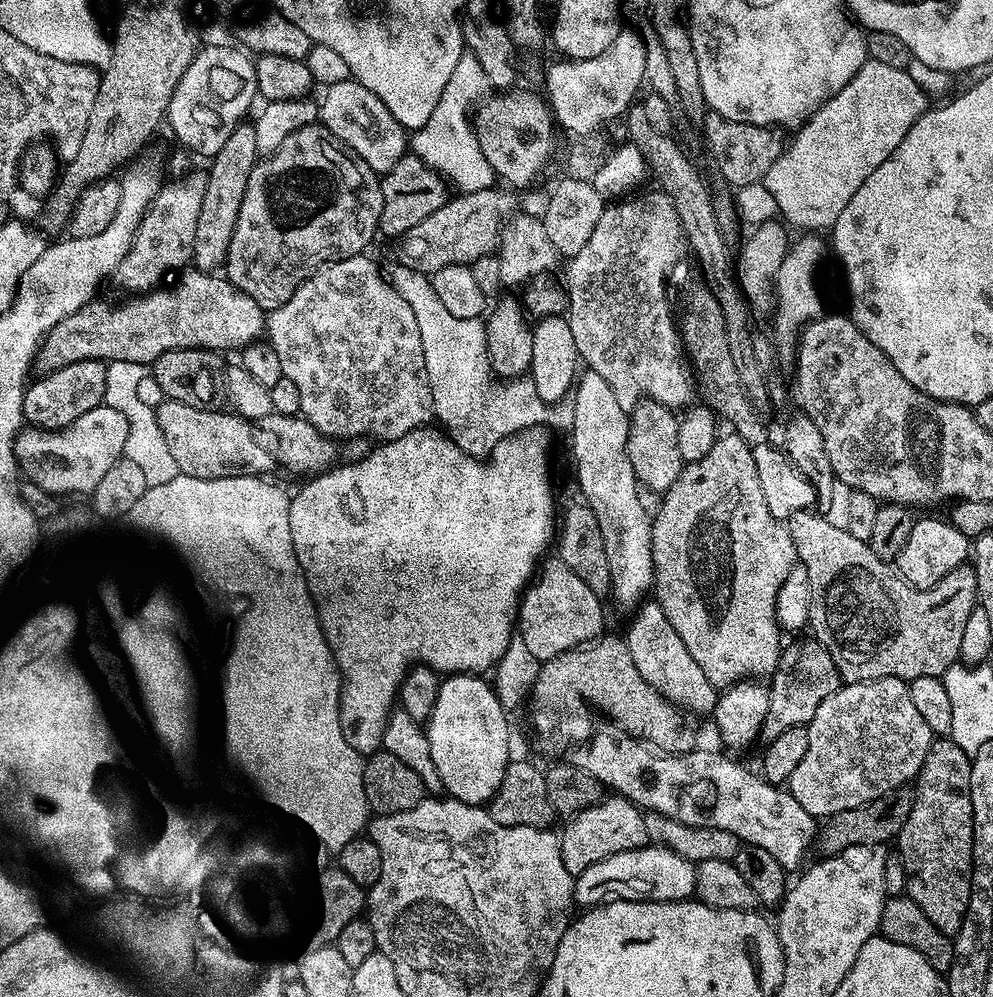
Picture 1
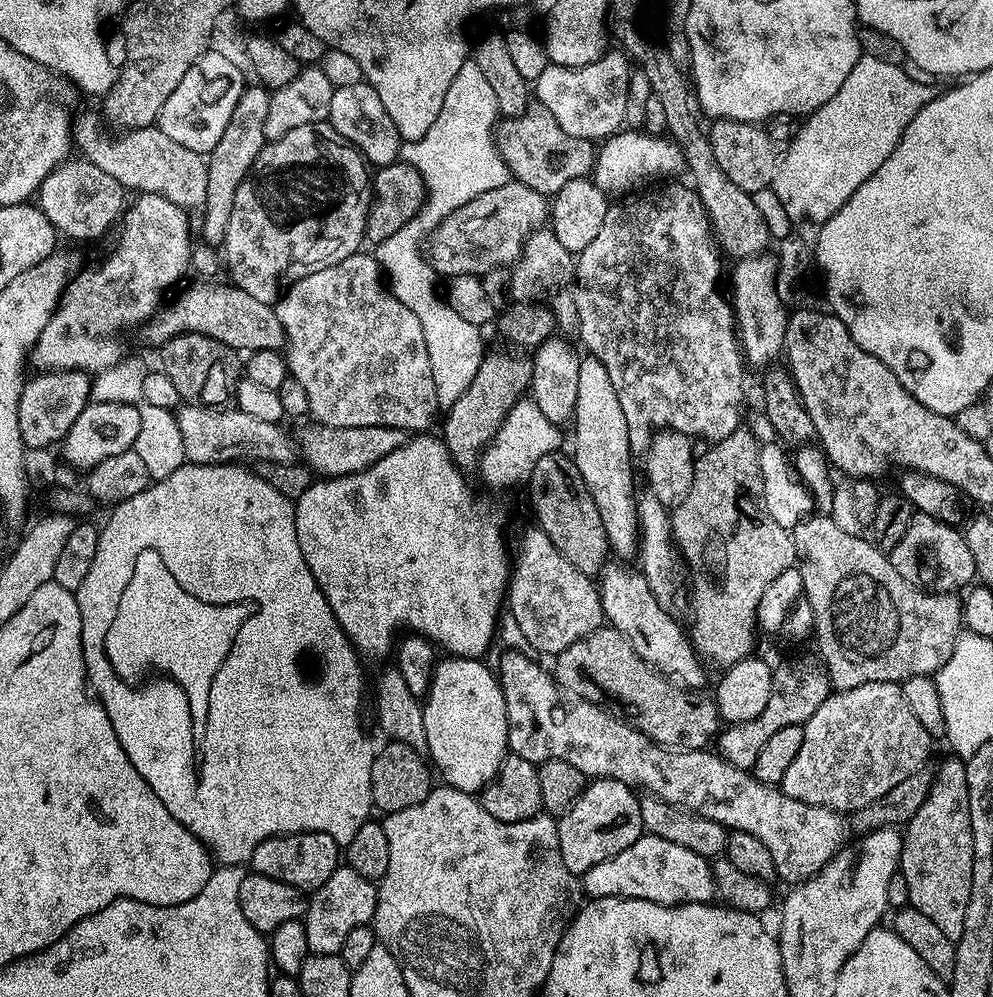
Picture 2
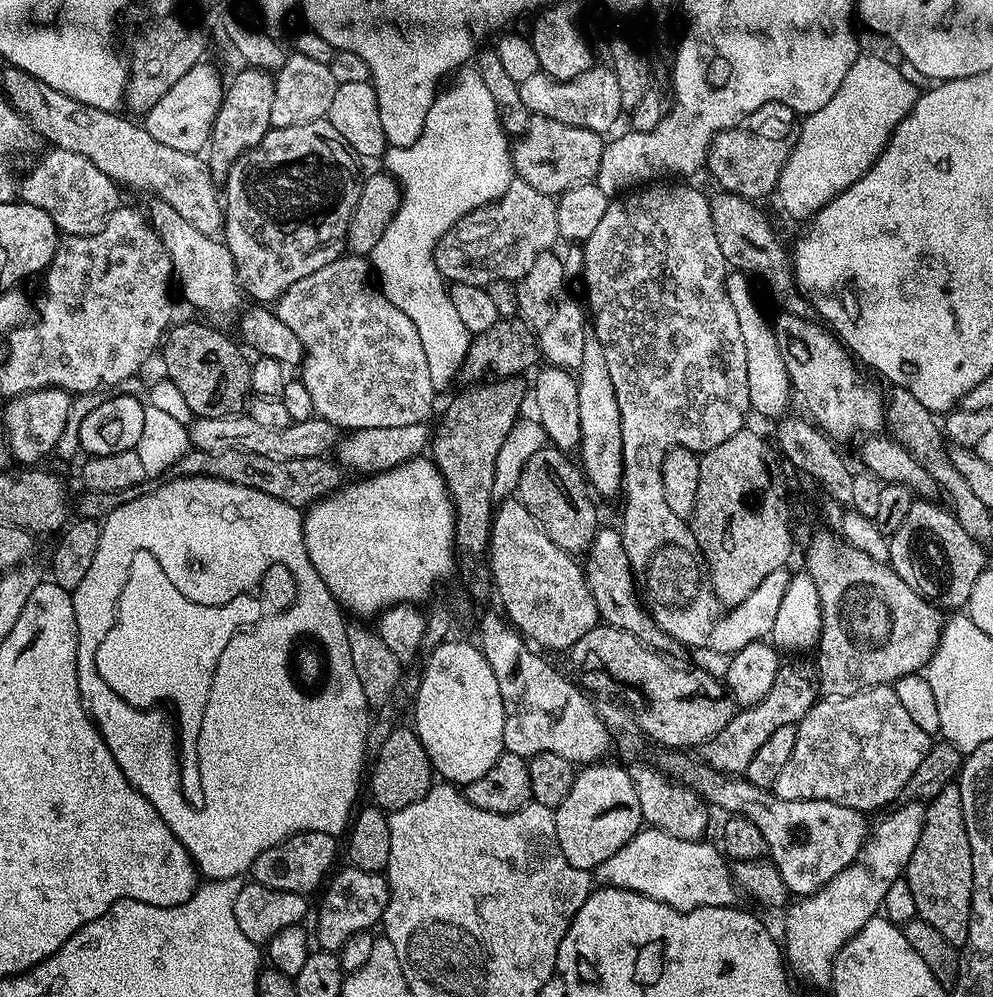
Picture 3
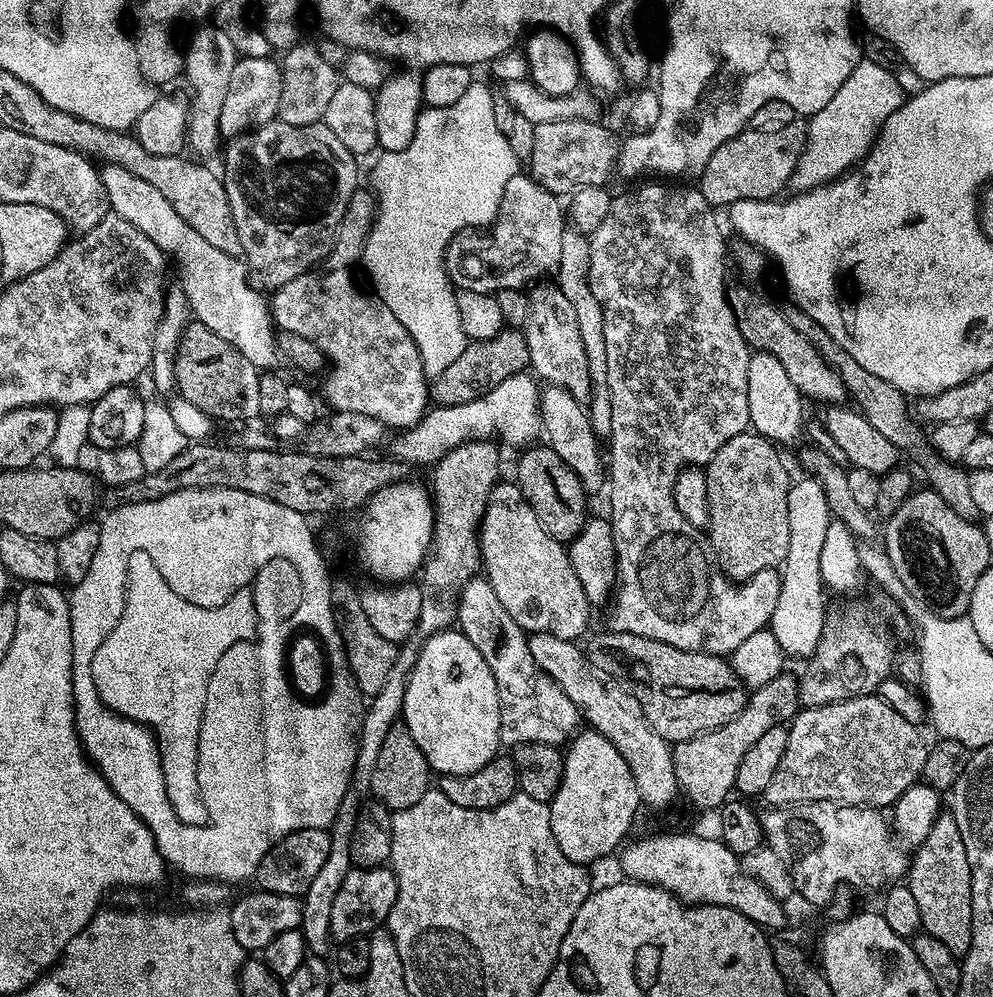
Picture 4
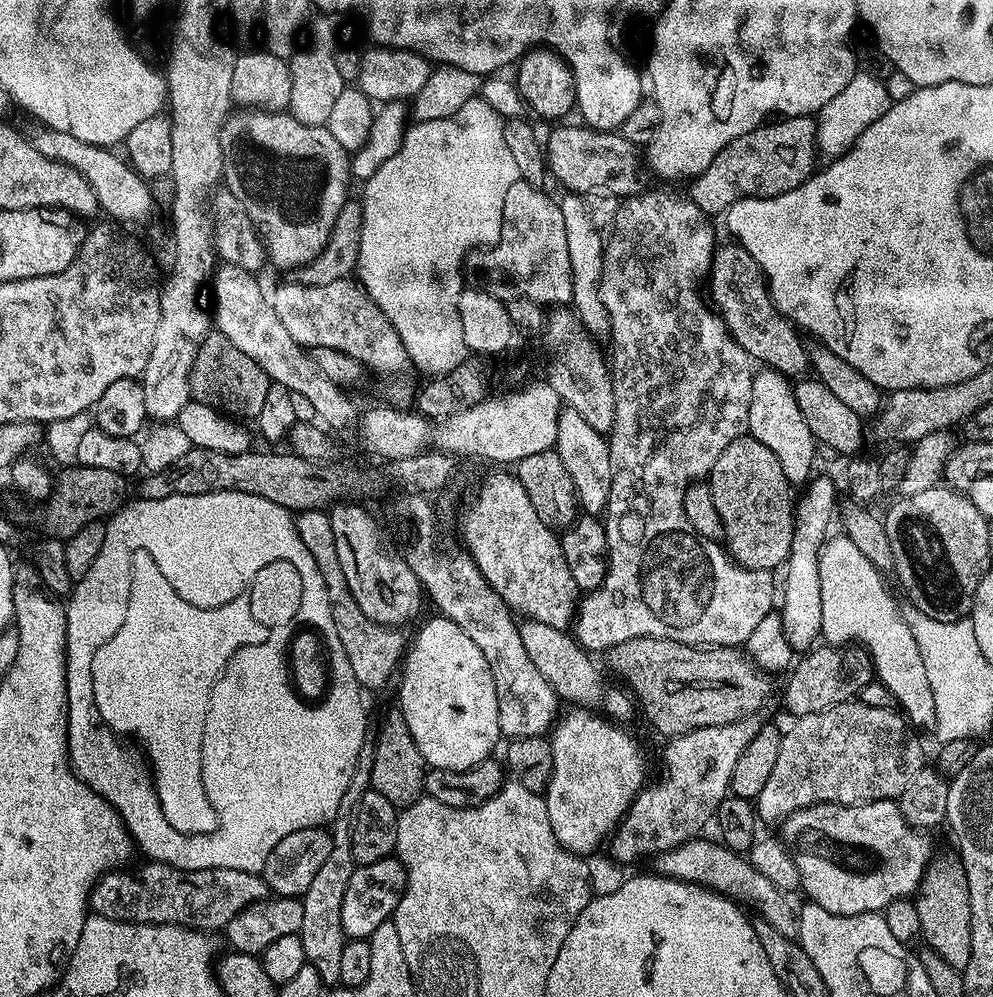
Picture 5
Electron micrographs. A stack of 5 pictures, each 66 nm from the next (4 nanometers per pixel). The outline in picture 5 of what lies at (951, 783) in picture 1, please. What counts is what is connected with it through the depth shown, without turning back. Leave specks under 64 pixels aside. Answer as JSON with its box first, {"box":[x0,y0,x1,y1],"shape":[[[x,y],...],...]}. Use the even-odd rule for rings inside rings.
{"box":[914,859,970,970],"shape":[[[935,859],[924,871],[919,888],[914,893],[918,910],[918,922],[923,943],[948,962],[950,966],[963,970],[970,962],[970,890],[964,868],[959,859]]]}

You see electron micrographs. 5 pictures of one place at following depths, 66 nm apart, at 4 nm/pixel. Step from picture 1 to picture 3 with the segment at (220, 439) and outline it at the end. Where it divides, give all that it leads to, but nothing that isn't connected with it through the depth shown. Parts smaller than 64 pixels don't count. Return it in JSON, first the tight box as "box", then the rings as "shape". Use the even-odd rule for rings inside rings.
{"box":[188,414,338,459],"shape":[[[246,414],[222,418],[201,416],[192,420],[188,428],[188,439],[191,447],[198,451],[249,451],[250,454],[264,454],[276,459],[300,459],[323,457],[331,453],[338,443],[338,429],[335,424],[319,418],[306,422],[294,422],[279,432],[270,430],[267,426],[261,426],[259,422],[254,422],[254,418]]]}

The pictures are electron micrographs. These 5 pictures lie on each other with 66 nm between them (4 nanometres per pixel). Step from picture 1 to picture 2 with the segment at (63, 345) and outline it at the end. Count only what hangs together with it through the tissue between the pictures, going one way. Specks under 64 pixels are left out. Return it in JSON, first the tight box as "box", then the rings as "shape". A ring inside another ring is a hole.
{"box":[143,283,286,354],"shape":[[[223,283],[190,285],[169,308],[168,305],[161,307],[160,311],[149,318],[143,329],[145,338],[155,346],[163,346],[178,334],[193,332],[206,334],[206,338],[214,338],[244,354],[283,349],[286,341],[275,307],[266,302],[258,302],[258,298],[253,298],[246,294],[246,290],[231,283]]]}

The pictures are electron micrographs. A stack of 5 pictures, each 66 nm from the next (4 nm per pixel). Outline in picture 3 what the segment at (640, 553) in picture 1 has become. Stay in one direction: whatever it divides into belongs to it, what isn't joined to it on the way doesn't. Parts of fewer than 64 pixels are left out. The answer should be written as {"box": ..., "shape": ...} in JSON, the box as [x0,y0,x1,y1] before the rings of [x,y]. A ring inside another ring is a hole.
{"box":[575,332,623,496],"shape":[[[590,332],[582,349],[582,362],[575,373],[578,386],[578,418],[582,421],[582,438],[578,449],[578,463],[591,491],[612,496],[623,489],[622,474],[622,418],[618,414],[618,398],[614,395],[614,382],[606,366],[606,354],[595,333]]]}

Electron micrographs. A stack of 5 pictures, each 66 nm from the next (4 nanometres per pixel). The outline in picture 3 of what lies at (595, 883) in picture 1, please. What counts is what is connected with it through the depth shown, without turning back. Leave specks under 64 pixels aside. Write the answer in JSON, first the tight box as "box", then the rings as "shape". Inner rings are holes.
{"box":[594,826,738,912],"shape":[[[644,826],[618,854],[610,854],[610,858],[595,869],[594,876],[601,885],[636,892],[679,912],[735,905],[738,889],[732,881],[729,861],[715,843],[708,843],[707,839],[674,838],[662,830]]]}

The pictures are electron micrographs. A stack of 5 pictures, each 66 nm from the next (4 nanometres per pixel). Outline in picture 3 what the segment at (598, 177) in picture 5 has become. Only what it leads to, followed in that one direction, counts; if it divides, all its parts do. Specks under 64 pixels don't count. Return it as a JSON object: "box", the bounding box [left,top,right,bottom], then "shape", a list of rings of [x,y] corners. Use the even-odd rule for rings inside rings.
{"box":[511,115,605,198],"shape":[[[533,115],[527,132],[515,137],[511,145],[512,166],[515,175],[534,186],[534,190],[542,190],[542,194],[556,198],[561,192],[574,186],[595,181],[605,143],[605,137],[594,130],[570,126],[554,118]]]}

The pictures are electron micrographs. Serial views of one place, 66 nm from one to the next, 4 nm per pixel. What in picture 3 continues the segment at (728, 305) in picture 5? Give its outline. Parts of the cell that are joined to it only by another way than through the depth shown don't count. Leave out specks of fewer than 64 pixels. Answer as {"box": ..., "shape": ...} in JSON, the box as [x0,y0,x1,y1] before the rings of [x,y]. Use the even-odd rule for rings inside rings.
{"box":[774,313,885,442],"shape":[[[790,313],[778,316],[777,320],[775,317],[774,327],[778,350],[782,350],[782,362],[786,362],[786,374],[795,395],[804,399],[809,412],[807,415],[820,431],[833,442],[848,440],[859,432],[879,433],[885,427],[885,397],[870,381],[864,380],[865,373],[848,349],[815,319],[807,320]]]}

